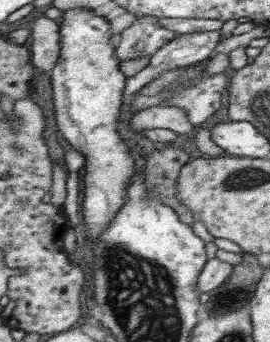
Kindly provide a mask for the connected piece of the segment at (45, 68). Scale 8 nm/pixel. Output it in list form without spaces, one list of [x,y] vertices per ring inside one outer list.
[[[42,16],[34,20],[31,28],[32,63],[38,71],[51,74],[56,69],[61,54],[58,21]]]

